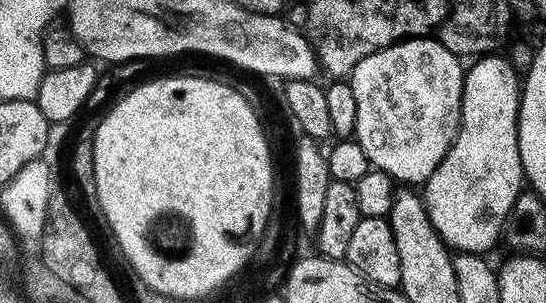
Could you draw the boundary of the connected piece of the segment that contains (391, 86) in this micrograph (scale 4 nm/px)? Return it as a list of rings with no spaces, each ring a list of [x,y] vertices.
[[[414,37],[411,39],[402,39],[400,43],[393,43],[389,47],[379,49],[363,61],[355,65],[355,69],[350,71],[347,81],[351,85],[351,93],[355,93],[355,140],[362,147],[363,153],[369,159],[370,164],[376,170],[383,171],[389,175],[390,179],[401,185],[424,185],[435,173],[435,169],[443,161],[443,157],[451,149],[453,139],[457,136],[457,130],[461,124],[461,98],[463,97],[463,87],[465,85],[466,68],[461,67],[462,60],[451,49],[447,49],[441,44],[440,38],[437,37]]]

